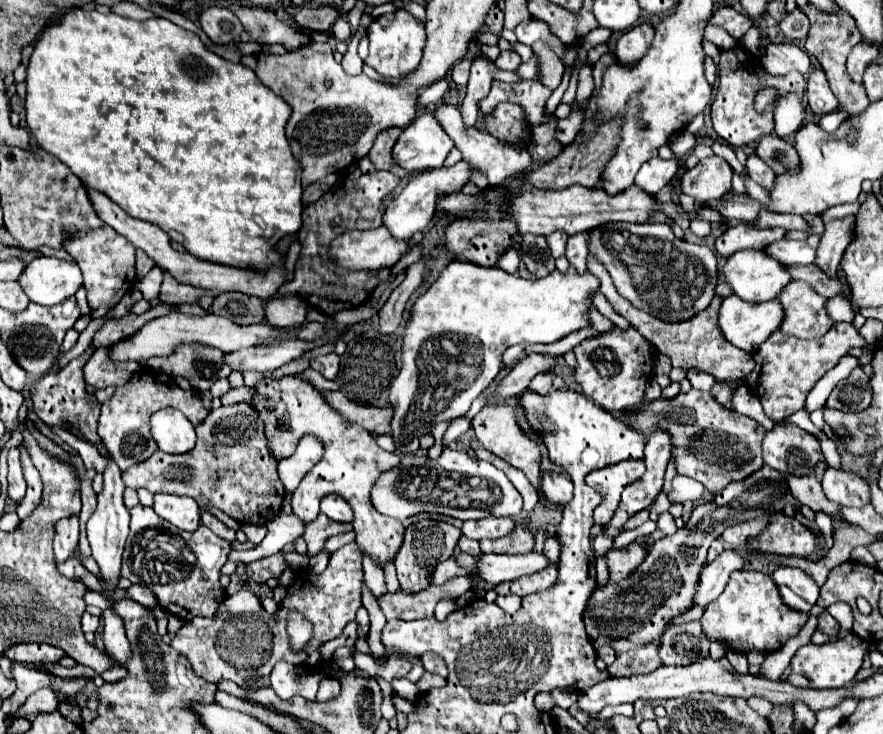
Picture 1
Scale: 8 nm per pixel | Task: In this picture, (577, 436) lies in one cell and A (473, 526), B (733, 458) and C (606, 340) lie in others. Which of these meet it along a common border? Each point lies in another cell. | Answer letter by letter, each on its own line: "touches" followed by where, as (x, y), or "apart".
A: apart
B: touches (634, 428)
C: touches (593, 401)

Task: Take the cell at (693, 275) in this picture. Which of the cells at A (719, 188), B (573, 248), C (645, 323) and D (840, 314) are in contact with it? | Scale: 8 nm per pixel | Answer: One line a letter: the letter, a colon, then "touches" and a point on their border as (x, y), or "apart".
A: apart
B: touches (587, 243)
C: touches (642, 309)
D: apart

